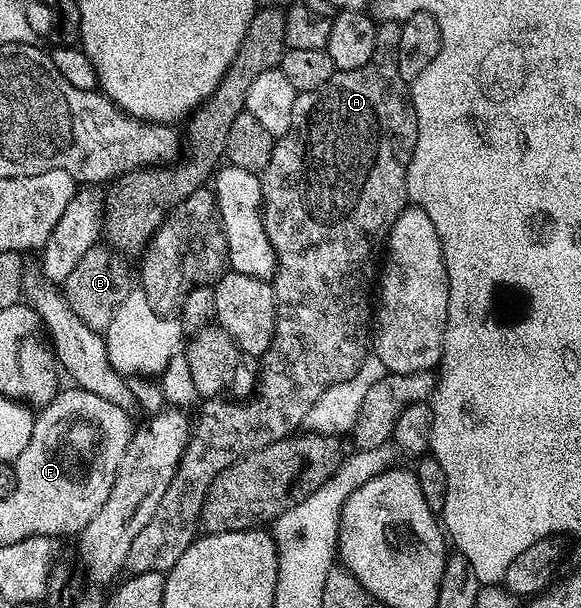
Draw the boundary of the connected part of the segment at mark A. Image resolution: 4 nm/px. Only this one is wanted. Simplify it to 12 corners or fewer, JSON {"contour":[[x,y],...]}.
{"contour":[[402,22],[295,96],[261,172],[275,341],[202,400],[130,574],[217,473],[296,434],[373,331],[419,136]]}

